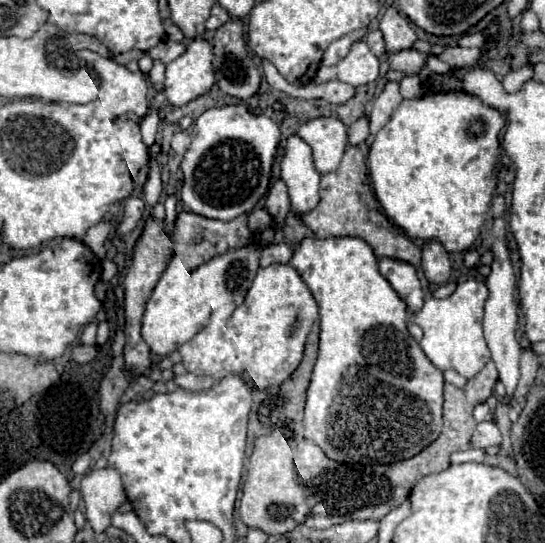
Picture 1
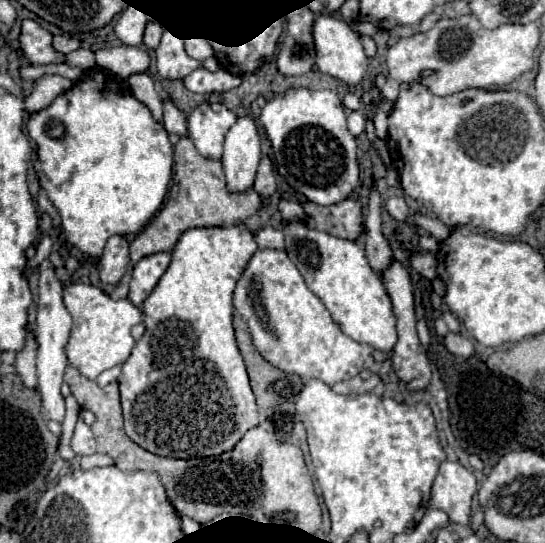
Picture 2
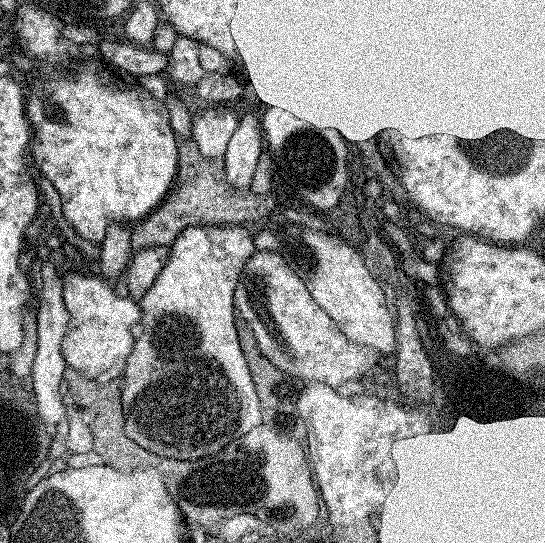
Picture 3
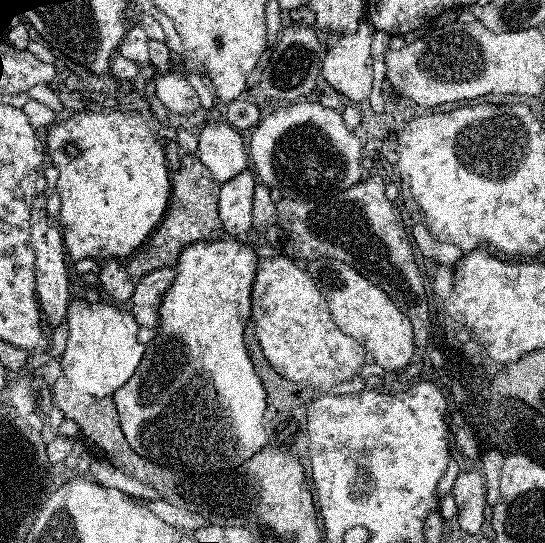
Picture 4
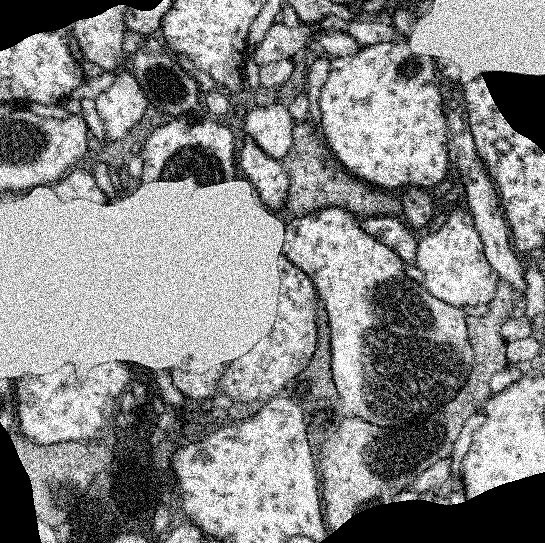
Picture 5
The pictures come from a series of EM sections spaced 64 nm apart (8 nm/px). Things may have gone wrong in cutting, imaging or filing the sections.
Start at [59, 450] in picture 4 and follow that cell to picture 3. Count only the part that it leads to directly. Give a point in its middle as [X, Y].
[81, 441]

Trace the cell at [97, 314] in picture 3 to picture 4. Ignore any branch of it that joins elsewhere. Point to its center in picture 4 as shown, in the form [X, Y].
[103, 353]

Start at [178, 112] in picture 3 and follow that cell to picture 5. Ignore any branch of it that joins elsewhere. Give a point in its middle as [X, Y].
[298, 109]

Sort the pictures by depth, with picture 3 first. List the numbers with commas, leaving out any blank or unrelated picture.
3, 2, 1, 5, 4

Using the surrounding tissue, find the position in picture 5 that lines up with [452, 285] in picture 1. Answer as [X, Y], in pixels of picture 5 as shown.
[437, 218]

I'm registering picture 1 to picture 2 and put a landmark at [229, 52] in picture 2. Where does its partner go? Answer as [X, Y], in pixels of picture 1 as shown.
[301, 61]

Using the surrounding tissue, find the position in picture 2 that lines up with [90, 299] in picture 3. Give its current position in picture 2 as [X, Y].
[89, 302]

